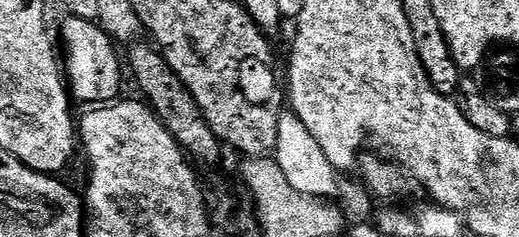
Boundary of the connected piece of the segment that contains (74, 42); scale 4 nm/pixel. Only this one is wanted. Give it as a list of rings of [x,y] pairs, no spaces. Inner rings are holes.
[[[65,17],[64,22],[64,46],[68,49],[68,66],[66,62],[66,86],[71,97],[80,102],[92,102],[88,104],[108,104],[117,97],[120,90],[120,66],[122,70],[122,58],[116,55],[117,43],[96,22],[87,22],[81,18]]]

